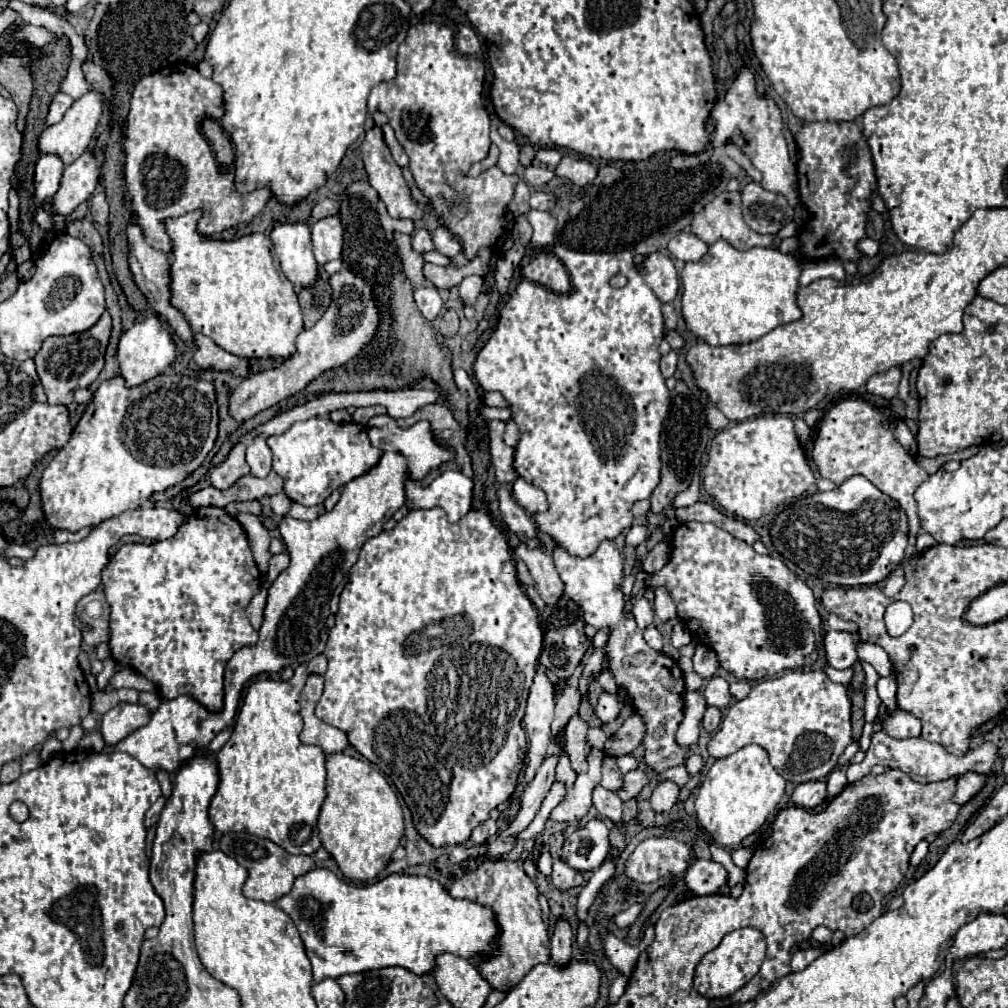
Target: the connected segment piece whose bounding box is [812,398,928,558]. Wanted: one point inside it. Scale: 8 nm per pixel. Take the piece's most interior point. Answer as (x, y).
(854, 438)

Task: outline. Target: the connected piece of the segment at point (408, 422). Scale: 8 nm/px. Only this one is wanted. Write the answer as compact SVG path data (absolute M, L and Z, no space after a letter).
M428 404L428 406L422 406L420 410L416 410L410 418L400 418L398 424L402 428L408 428L420 420L428 420L432 424L432 430L436 434L436 438L440 438L440 432L450 428L454 432L460 430L460 424L456 422L456 418L452 416L452 410L446 406L446 404Z

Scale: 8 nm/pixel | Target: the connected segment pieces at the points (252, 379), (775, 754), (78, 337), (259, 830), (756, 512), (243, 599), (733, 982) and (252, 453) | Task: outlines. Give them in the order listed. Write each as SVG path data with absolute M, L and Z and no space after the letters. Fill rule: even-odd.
M344 268L330 276L330 286L332 286L332 302L324 312L324 316L310 330L298 334L296 354L290 356L280 368L252 374L234 388L228 404L228 412L232 418L248 420L254 418L258 412L278 404L280 400L286 400L288 396L300 392L306 384L310 384L326 370L346 364L374 338L380 326L380 308L378 300L374 298L374 288L370 280L356 276L352 270Z
M792 670L780 678L760 680L744 700L738 700L730 706L726 720L722 722L722 728L708 742L708 754L714 758L724 758L734 754L738 748L758 744L768 750L770 762L774 764L778 774L784 776L788 782L802 784L810 780L824 780L836 768L838 756L852 742L850 706L852 704L846 686L832 682L822 670Z
M104 312L100 316L100 320L84 332L70 334L70 336L50 336L44 340L42 348L34 356L34 362L36 362L36 370L38 370L38 376L42 380L42 386L46 390L50 404L68 406L74 400L76 388L90 386L98 378L98 374L104 366L104 352L108 346L110 328L112 328L110 314Z
M300 664L294 672L294 678L280 680L280 678L258 678L246 688L244 702L234 722L234 730L230 740L224 744L220 756L216 752L214 760L218 764L218 790L210 802L210 822L220 832L244 832L268 838L282 846L290 854L314 854L320 848L318 838L318 814L322 802L326 798L326 754L320 746L302 744L298 734L302 730L302 716L300 716L300 692L308 678L306 666Z
M766 414L736 422L716 432L704 468L706 492L728 512L744 520L758 520L784 502L802 496L816 482L804 450L786 414Z
M198 508L168 540L152 544L122 544L102 570L102 586L112 608L112 658L132 666L138 674L156 682L160 696L166 700L188 694L208 710L220 710L224 702L226 660L230 660L236 650L258 640L258 632L250 626L244 606L260 588L260 572L252 558L248 536L242 524L224 508Z
M750 926L734 930L726 934L722 942L698 962L694 972L694 988L698 990L698 994L712 1000L728 998L758 974L764 956L766 956L766 940L760 930Z
M258 436L248 444L246 462L248 462L248 466L250 466L250 470L252 470L252 474L256 478L268 476L268 472L272 470L272 452L270 452L270 448L268 448L264 438Z

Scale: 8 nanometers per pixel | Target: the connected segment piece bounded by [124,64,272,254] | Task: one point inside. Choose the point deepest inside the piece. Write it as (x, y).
(170, 168)

